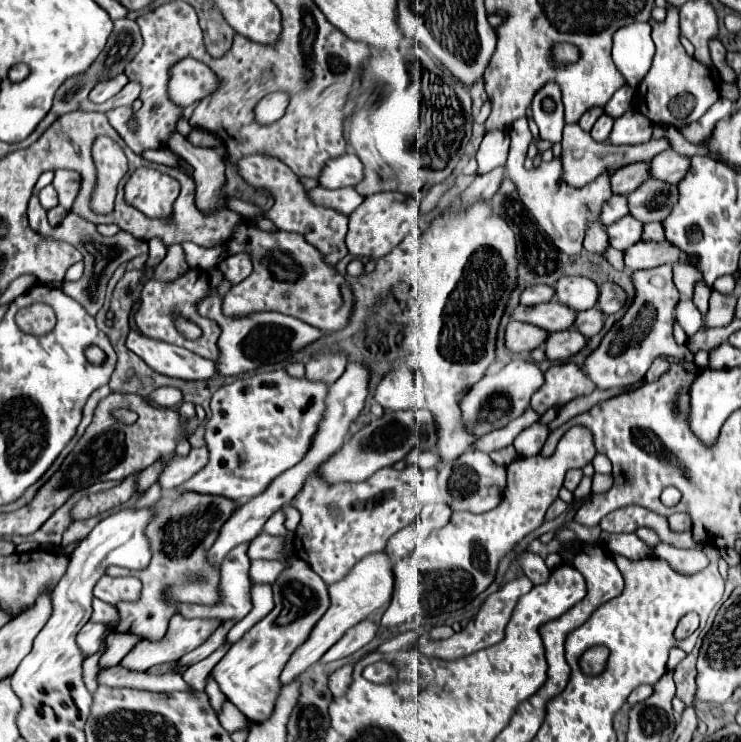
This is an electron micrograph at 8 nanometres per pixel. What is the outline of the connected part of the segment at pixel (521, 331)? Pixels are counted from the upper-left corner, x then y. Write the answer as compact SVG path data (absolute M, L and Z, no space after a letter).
M509 322L505 328L505 348L509 352L531 352L537 346L543 346L547 332L523 322Z

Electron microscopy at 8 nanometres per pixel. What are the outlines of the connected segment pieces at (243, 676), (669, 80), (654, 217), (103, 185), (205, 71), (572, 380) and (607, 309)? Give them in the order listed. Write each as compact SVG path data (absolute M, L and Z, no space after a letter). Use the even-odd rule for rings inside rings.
M295 560L273 582L275 608L259 620L213 668L223 694L253 722L265 722L275 708L281 684L279 674L285 668L293 650L305 642L315 622L329 608L329 594L325 582L311 570L309 564Z
M669 8L665 22L651 20L649 24L653 26L653 42L657 46L657 52L651 70L637 88L635 108L641 108L641 112L649 116L653 124L683 128L699 120L713 106L713 102L717 102L719 92L715 90L715 82L711 78L709 68L687 56L679 42L679 8Z
M647 178L635 192L627 194L629 214L639 222L661 222L677 202L677 186Z
M107 136L93 140L91 154L97 170L95 190L91 194L91 210L97 214L109 214L113 212L117 184L127 172L127 158L119 144Z
M183 58L169 68L169 100L177 106L189 106L217 88L219 80L213 70L193 58Z
M555 364L545 372L545 384L531 398L531 408L537 414L545 414L549 408L563 408L577 396L591 394L595 390L589 376L575 364Z
M601 284L599 286L599 302L597 308L603 314L613 314L625 304L625 292L617 284Z

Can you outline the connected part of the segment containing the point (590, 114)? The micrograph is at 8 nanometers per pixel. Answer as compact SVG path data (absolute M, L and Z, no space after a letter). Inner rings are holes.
M595 106L595 108L589 108L589 110L579 118L579 122L577 122L577 124L579 124L585 132L589 132L589 130L593 128L595 120L597 120L601 114L603 114L603 108L597 108L597 106Z

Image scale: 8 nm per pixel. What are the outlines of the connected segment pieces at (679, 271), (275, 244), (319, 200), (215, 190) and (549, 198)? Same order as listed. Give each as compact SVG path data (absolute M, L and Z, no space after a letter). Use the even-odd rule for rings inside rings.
M679 262L673 266L675 286L685 298L693 298L693 282L697 282L697 278L701 278L701 272L693 266L683 266Z
M257 224L247 226L245 252L253 260L253 272L247 280L233 286L223 296L223 314L229 318L243 318L253 312L281 312L299 318L323 332L341 330L351 314L353 296L345 278L327 266L319 250L295 232L265 232Z
M313 188L313 190L307 190L307 198L309 198L313 204L337 208L337 210L341 210L343 214L351 214L351 212L363 202L363 196L359 196L359 194L355 192L355 188L341 188L341 190Z
M171 132L167 146L193 166L193 178L197 184L197 206L203 212L223 208L223 184L225 184L225 160L229 158L225 146L197 148L191 146L179 132Z
M525 118L513 122L513 126L509 128L509 136L511 136L511 148L509 148L509 158L507 158L507 168L509 168L507 174L513 180L513 184L517 186L521 202L529 208L529 212L535 216L537 224L551 236L553 244L559 250L563 250L569 256L577 256L583 250L587 222L593 222L593 220L599 222L601 206L611 196L609 172L601 174L601 178L593 180L591 184L587 184L585 188L579 188L579 190L565 186L561 182L561 158L543 162L539 168L533 168L533 170L523 170L523 160L525 160L529 138L531 138Z

